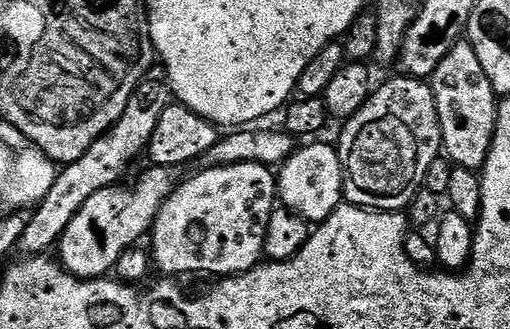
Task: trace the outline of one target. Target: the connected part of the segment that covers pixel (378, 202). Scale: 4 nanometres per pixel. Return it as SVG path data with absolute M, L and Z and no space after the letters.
M395 75L395 80L371 91L360 111L345 121L342 141L336 147L342 167L342 194L347 204L368 208L376 212L402 212L409 209L414 195L425 185L426 175L433 160L440 156L442 127L436 110L434 92L425 79Z

